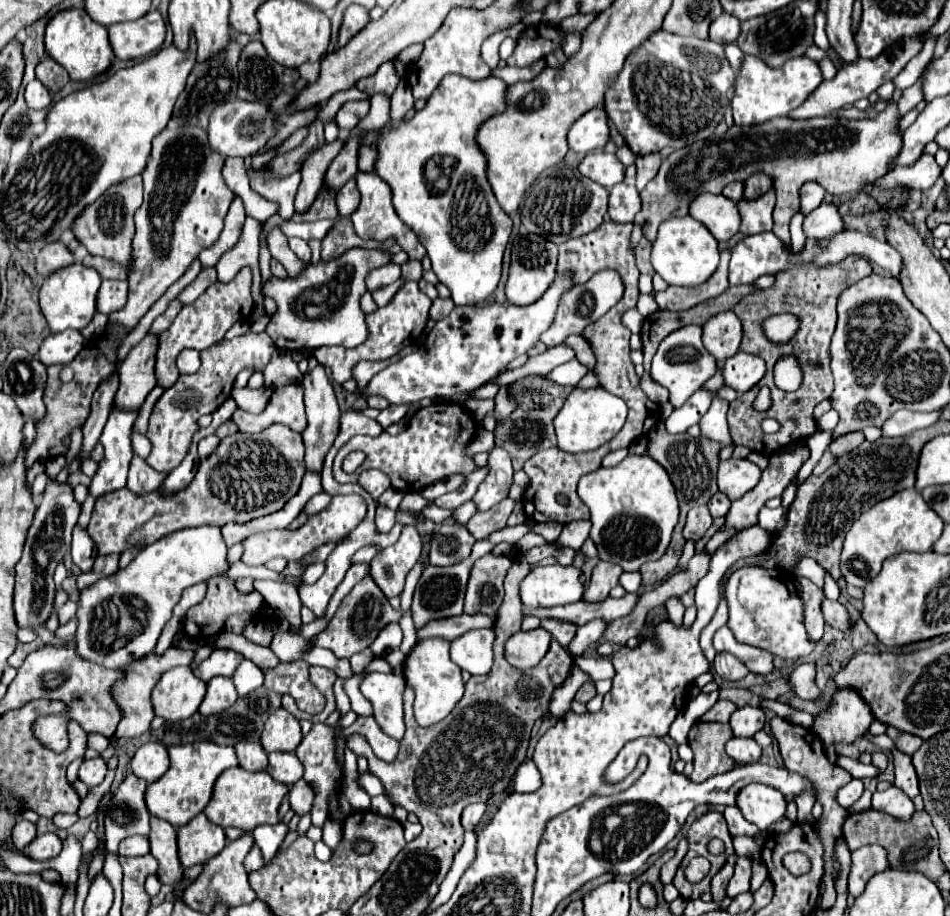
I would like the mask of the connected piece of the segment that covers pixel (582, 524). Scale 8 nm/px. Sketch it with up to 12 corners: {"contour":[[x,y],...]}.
{"contour":[[571,521],[563,527],[557,543],[580,549],[589,537],[589,521]]}

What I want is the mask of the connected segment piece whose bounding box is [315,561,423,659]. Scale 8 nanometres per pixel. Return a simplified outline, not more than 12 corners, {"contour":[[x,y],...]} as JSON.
{"contour":[[421,561],[399,611],[371,575],[349,591],[315,645],[339,659],[367,649],[411,607]]}

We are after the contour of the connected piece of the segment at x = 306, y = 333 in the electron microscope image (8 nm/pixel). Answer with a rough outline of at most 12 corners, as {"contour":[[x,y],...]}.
{"contour":[[351,249],[273,277],[267,335],[281,351],[353,349],[367,339],[359,299],[391,257]]}

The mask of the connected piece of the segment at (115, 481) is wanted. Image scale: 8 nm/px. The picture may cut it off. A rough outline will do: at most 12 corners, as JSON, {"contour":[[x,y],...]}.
{"contour":[[111,407],[91,495],[123,489],[139,411]]}

